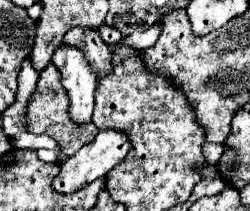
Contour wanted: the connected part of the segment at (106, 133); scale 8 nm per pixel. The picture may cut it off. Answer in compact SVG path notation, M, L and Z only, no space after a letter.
M104 129L96 135L96 139L88 145L84 145L80 151L76 151L72 157L68 157L66 161L58 161L56 153L54 151L46 151L46 149L40 149L36 151L38 157L44 161L44 163L54 163L60 167L60 173L54 177L52 181L52 189L58 191L58 193L74 193L78 189L84 189L88 183L100 179L100 177L106 177L106 173L118 165L126 153L128 153L128 137L126 133L120 133L120 131L112 131L112 129Z

